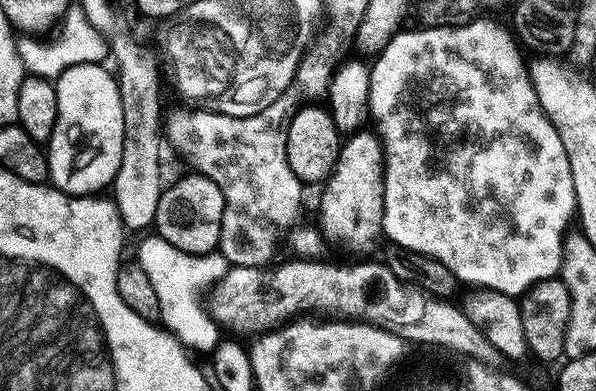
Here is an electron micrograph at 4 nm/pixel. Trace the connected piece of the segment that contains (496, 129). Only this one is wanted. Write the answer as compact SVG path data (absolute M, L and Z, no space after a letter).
M474 18L474 19L472 19L472 20L470 20L470 21L469 21L469 23L468 23L468 24L444 24L444 25L443 25L443 26L439 26L439 27L438 27L438 28L423 28L423 27L420 27L420 26L413 26L413 29L411 29L411 30L410 30L410 32L405 32L405 31L406 31L406 30L398 30L398 32L396 32L396 33L395 33L395 34L394 34L394 36L392 36L392 37L391 37L391 39L389 39L389 41L388 41L388 42L387 42L387 46L383 46L383 50L382 50L382 51L381 51L381 52L379 52L379 53L376 53L376 56L375 56L375 59L374 59L374 60L377 60L377 61L375 61L375 62L374 62L374 61L372 61L372 64L371 64L371 67L370 67L370 69L369 69L369 110L368 110L368 115L369 115L369 116L370 116L370 117L371 117L371 118L372 118L372 120L373 120L373 118L374 118L374 120L375 120L375 121L376 121L376 122L377 122L377 128L376 128L376 127L375 127L375 132L376 132L376 135L377 135L377 136L378 136L378 137L380 137L380 139L381 139L381 140L382 140L382 141L383 141L383 147L384 147L384 150L385 150L385 209L384 209L384 210L383 210L383 232L384 232L384 235L385 235L385 236L386 236L386 237L387 237L387 236L388 236L388 235L389 235L389 236L390 236L390 238L391 238L391 239L393 239L393 241L392 241L392 243L393 243L393 244L394 244L394 245L396 245L396 247L399 247L399 248L406 248L406 249L407 249L407 250L411 250L411 251L412 251L412 252L418 252L418 253L419 253L419 254L423 254L423 255L424 255L424 256L430 256L430 257L431 257L431 258L435 258L435 259L436 259L436 260L438 260L438 261L439 261L439 262L443 262L443 266L447 266L447 270L451 270L451 274L455 274L455 275L456 275L456 276L457 276L457 278L458 278L458 281L460 281L460 283L461 283L461 284L462 284L462 285L465 285L465 284L473 284L473 285L469 285L469 286L476 286L476 287L477 287L477 288L478 288L478 289L481 289L481 290L488 290L488 291L490 291L490 292L502 292L502 293L503 293L503 294L507 294L507 295L508 295L508 296L511 296L511 297L514 297L514 298L517 298L517 297L520 297L520 296L521 296L521 295L522 295L522 294L523 294L523 293L525 293L525 291L526 291L526 290L528 290L528 289L529 289L529 288L531 288L531 287L533 287L533 285L534 285L534 284L538 284L538 282L539 282L539 281L541 281L541 280L551 280L551 279L554 279L554 277L556 277L556 276L557 276L557 275L558 275L558 273L560 273L560 271L561 271L561 256L562 256L562 255L564 255L564 253L565 253L565 237L566 237L566 235L567 235L567 233L568 233L568 232L569 232L569 231L570 231L570 228L569 228L569 219L571 219L571 218L572 218L572 219L574 219L574 216L575 216L575 213L576 213L576 210L577 210L577 199L576 199L576 198L575 198L575 186L574 186L574 185L573 185L573 175L572 175L572 174L571 174L571 162L570 162L570 161L569 161L569 159L568 159L568 158L567 158L567 150L563 150L563 142L559 142L559 134L558 134L558 133L557 133L557 131L556 131L556 130L555 130L555 126L551 126L551 122L550 122L550 121L549 121L549 119L548 119L548 118L547 118L547 117L546 117L546 116L545 116L545 112L544 112L544 110L542 110L542 109L541 109L541 107L540 107L540 106L539 106L539 98L538 98L538 97L537 97L537 95L536 95L536 94L535 94L535 90L534 90L534 89L533 89L533 83L532 83L532 82L531 82L531 78L530 78L530 77L529 77L529 70L528 70L528 67L527 67L527 62L526 62L526 59L525 59L525 58L523 58L523 59L522 59L522 58L521 58L521 56L520 56L520 54L519 54L519 53L517 53L517 46L518 46L518 43L517 43L517 42L516 42L516 41L515 41L515 40L514 40L514 37L513 37L513 36L512 36L512 35L510 35L510 36L511 36L511 37L509 37L509 36L508 36L508 34L507 34L507 33L505 33L505 32L504 32L504 30L503 30L503 29L501 29L501 28L500 28L500 26L499 26L499 25L497 25L497 24L492 24L492 22L491 22L491 21L489 21L489 20L481 20L481 19L482 19L482 18Z

